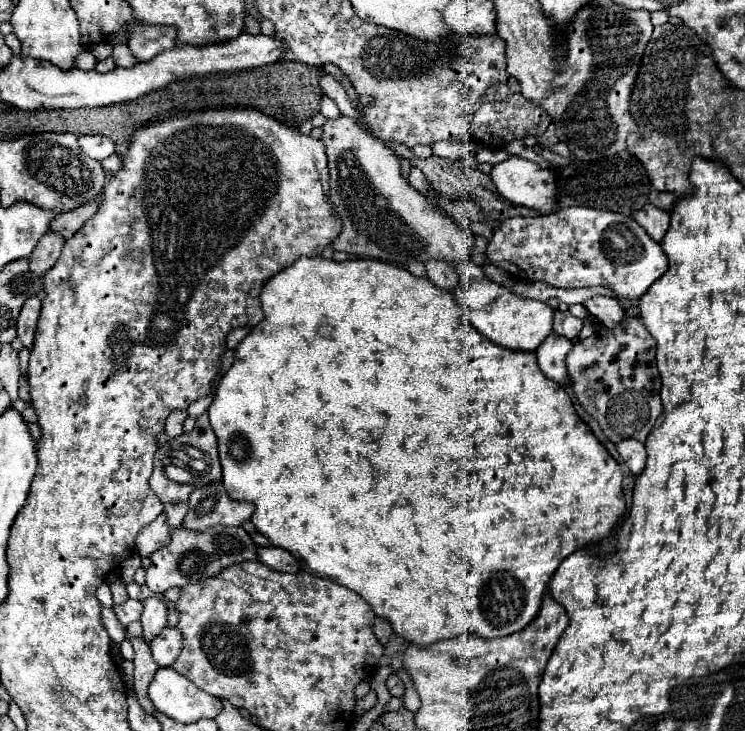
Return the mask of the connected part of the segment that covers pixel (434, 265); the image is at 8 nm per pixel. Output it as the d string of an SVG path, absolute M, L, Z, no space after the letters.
M429 261L427 277L433 285L437 285L439 289L447 289L447 291L455 289L455 285L459 283L459 275L457 275L455 267L445 261Z

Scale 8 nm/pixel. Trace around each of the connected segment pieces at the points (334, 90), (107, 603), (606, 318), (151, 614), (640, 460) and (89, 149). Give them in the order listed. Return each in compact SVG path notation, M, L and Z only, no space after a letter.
M323 73L323 77L321 77L321 89L337 103L337 107L341 109L343 115L347 115L347 117L351 117L351 119L357 119L357 111L351 107L349 97L347 97L347 93L345 93L345 89L341 87L339 81L335 81L335 79L331 79L331 75L325 75L325 73Z
M103 583L103 585L99 585L97 587L97 601L101 603L101 607L113 607L113 599L111 599L111 589L109 589L109 585L107 583Z
M595 295L587 301L583 301L585 309L597 317L607 329L613 329L613 325L619 325L621 317L625 317L625 311L621 309L619 301L613 297L605 297L605 295Z
M149 597L143 603L143 613L141 613L141 625L143 625L143 639L151 643L161 629L167 623L167 607L165 601L159 597Z
M625 439L621 443L615 445L617 447L617 453L621 455L621 459L625 463L629 463L629 469L633 475L639 475L645 467L645 461L647 461L647 453L645 453L645 445L637 439Z
M81 135L79 147L85 155L89 155L91 159L97 159L97 161L115 153L113 141L109 141L109 137L101 137L101 135Z

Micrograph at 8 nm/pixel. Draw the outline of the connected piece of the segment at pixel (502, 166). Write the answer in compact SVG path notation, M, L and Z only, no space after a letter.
M509 157L507 161L499 163L491 171L491 179L497 187L497 191L511 203L529 207L537 211L537 215L551 215L559 209L557 201L557 179L555 173L549 169L541 169L537 163L527 161L523 157Z

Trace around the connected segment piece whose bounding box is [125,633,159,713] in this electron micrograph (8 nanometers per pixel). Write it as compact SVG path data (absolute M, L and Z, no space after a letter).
M125 633L125 637L131 641L133 649L135 651L135 657L133 659L134 671L133 671L133 687L141 707L147 711L147 713L155 713L155 707L153 703L149 701L147 697L147 689L153 677L155 677L155 671L159 669L159 665L153 661L151 649L149 645L139 639L139 637L133 637L129 633Z

